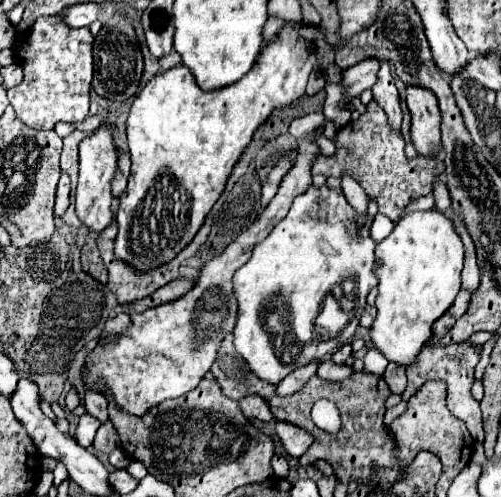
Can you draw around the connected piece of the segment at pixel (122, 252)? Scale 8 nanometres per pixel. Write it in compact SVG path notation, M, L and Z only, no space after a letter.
M288 22L282 28L278 40L264 46L254 68L242 78L242 84L230 84L220 90L202 92L190 70L182 64L154 76L134 98L126 122L132 170L126 192L122 192L122 198L118 198L118 236L114 242L114 256L126 264L132 264L132 268L138 272L150 272L174 260L174 256L196 236L204 224L204 218L224 192L232 168L244 148L250 144L254 130L266 122L274 108L288 106L296 98L304 96L310 72L330 64L334 60L334 52L336 48L324 42L324 32L320 28Z

